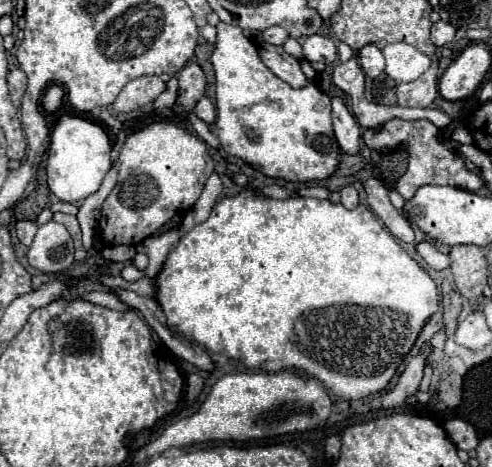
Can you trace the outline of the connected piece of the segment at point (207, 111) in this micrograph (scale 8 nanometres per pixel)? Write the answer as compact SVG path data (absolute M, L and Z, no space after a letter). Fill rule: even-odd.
M201 98L193 112L195 112L197 118L201 118L207 124L213 124L213 120L215 120L215 106L213 106L213 102L209 98Z

